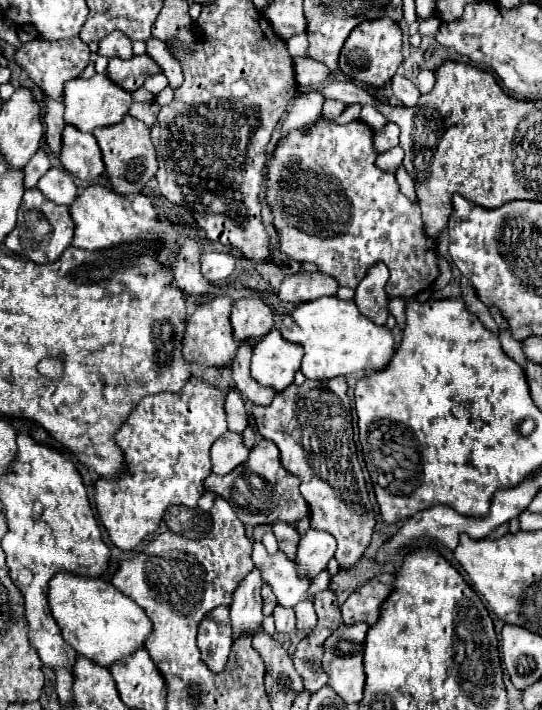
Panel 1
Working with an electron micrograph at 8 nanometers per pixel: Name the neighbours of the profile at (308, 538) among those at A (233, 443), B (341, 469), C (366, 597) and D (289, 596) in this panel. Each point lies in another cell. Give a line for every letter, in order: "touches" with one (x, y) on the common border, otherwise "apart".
A: apart
B: touches (331, 534)
C: apart
D: touches (300, 572)

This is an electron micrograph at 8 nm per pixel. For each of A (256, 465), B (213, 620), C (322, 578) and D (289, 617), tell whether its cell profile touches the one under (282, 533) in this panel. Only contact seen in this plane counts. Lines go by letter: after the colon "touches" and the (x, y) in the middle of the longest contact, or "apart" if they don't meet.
A: touches (283, 522)
B: apart
C: apart
D: apart

